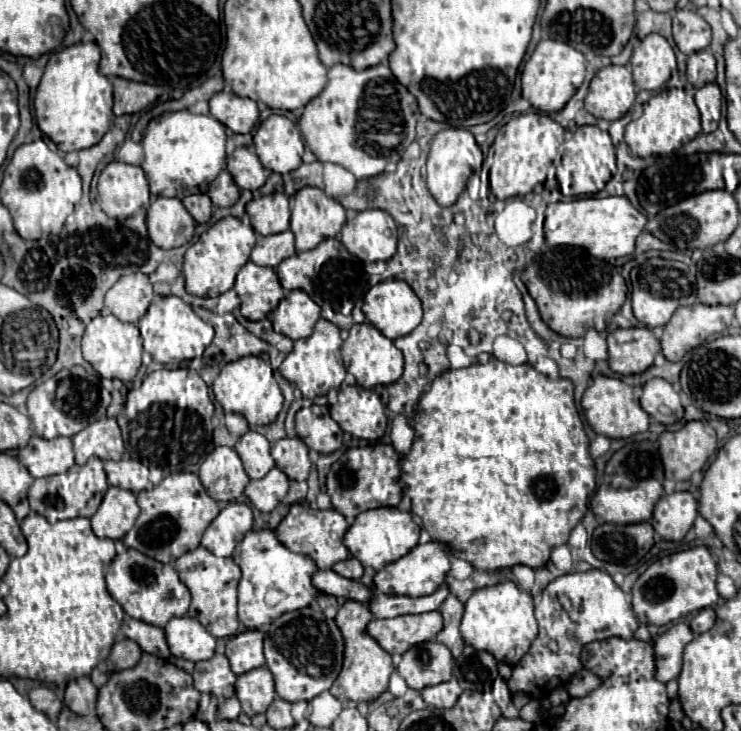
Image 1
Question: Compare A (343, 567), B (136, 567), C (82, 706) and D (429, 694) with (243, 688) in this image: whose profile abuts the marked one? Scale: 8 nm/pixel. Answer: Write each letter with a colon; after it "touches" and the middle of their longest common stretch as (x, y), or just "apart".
A: apart
B: apart
C: apart
D: apart

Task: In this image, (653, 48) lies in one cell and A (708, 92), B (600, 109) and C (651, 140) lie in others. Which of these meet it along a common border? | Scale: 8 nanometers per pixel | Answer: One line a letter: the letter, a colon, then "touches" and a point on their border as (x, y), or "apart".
A: apart
B: touches (633, 78)
C: touches (657, 88)

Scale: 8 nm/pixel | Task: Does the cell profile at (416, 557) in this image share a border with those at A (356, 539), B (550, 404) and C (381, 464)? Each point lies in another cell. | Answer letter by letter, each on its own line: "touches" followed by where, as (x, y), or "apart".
A: touches (398, 558)
B: touches (445, 544)
C: apart

